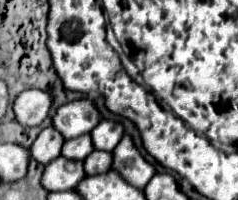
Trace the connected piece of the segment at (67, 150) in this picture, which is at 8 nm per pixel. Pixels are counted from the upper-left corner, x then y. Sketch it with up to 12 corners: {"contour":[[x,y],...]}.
{"contour":[[89,135],[67,139],[61,155],[83,161],[91,151]]}

